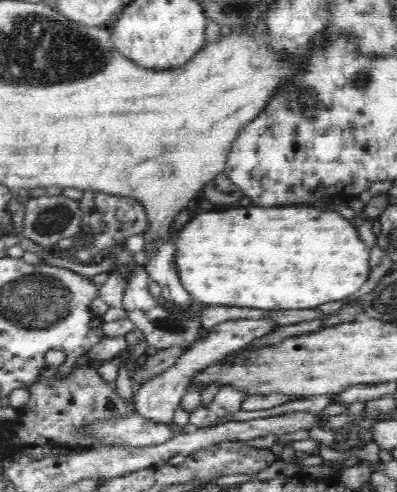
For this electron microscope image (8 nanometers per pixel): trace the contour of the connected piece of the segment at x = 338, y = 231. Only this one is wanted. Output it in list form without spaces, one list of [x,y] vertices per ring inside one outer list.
[[[224,208],[190,218],[171,238],[172,261],[184,289],[204,307],[258,308],[260,310],[298,310],[325,302],[348,298],[367,280],[370,250],[358,239],[354,224],[340,213],[326,214],[320,209]]]

